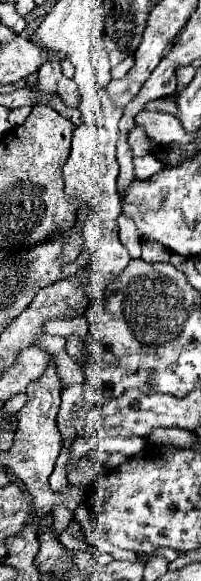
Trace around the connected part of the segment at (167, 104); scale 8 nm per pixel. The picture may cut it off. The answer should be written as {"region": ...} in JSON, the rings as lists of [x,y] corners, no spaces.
{"region":[[[166,95],[166,97],[146,103],[143,110],[158,111],[162,113],[170,113],[170,115],[176,115],[176,113],[178,113],[178,105],[176,105],[176,103],[178,103],[178,101],[176,101],[176,97],[174,97],[174,99],[170,99],[170,97]]]}

